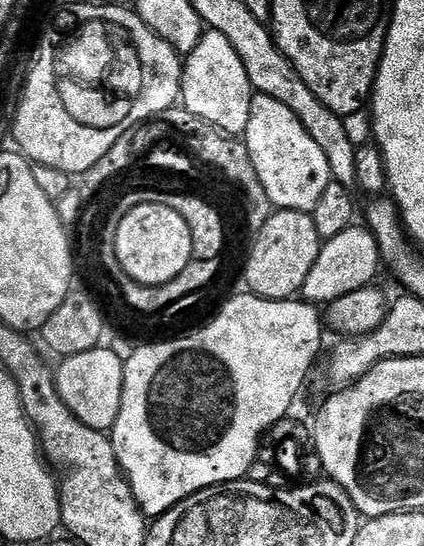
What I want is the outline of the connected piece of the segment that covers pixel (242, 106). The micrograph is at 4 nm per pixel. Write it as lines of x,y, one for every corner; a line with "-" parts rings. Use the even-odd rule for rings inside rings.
206,30
199,45
195,45
192,53
183,59
180,102
184,110
215,125
226,135
241,137
247,129
247,117
251,113
254,94
247,69
243,69
243,61
239,61
239,53
235,53
231,41
227,41
223,33

